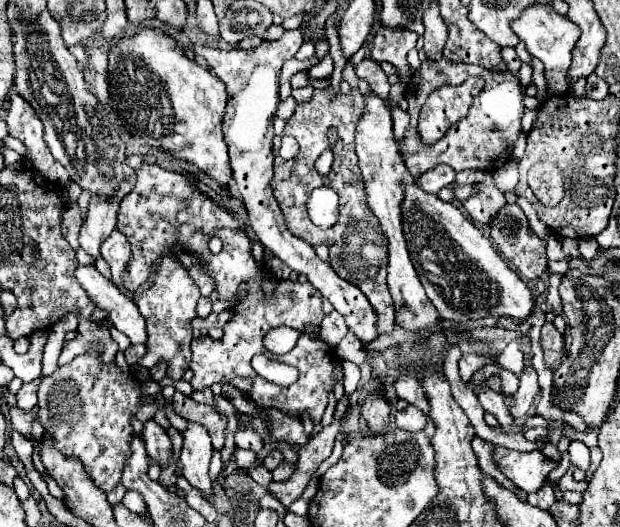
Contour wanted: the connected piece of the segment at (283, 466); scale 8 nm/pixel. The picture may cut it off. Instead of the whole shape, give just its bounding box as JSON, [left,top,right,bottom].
[273,461,295,481]

